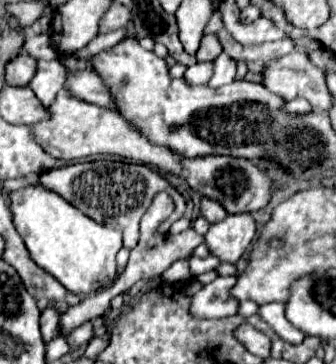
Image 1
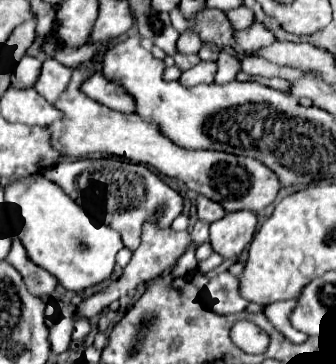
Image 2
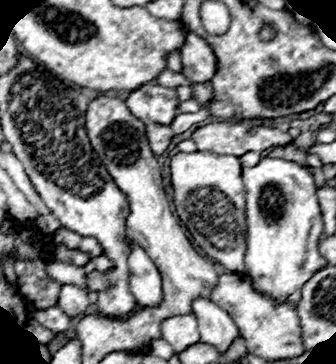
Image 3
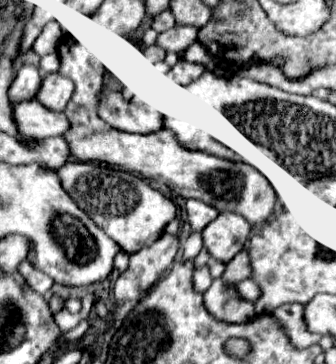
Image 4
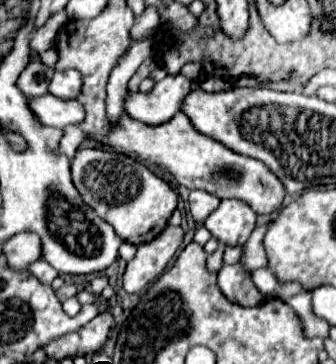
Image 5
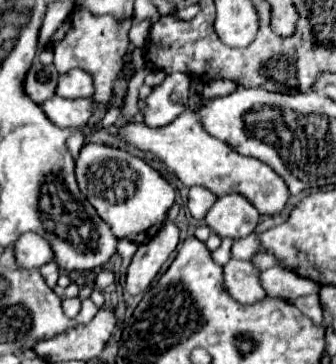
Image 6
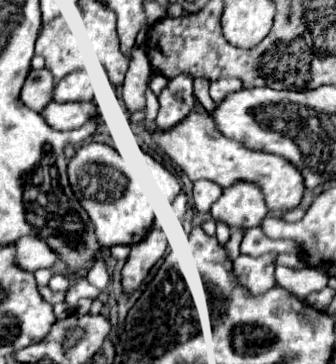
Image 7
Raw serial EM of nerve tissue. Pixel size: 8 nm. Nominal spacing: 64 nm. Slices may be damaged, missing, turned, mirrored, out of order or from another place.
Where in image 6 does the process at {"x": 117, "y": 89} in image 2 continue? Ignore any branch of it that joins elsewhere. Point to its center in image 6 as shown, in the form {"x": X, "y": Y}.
{"x": 163, "y": 107}

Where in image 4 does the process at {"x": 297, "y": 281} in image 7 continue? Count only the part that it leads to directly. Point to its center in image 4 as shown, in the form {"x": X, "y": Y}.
{"x": 247, "y": 289}

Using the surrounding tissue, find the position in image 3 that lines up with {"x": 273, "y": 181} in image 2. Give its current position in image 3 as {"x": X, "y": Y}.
{"x": 90, "y": 111}

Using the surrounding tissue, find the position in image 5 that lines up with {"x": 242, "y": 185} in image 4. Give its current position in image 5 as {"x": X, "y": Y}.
{"x": 247, "y": 177}

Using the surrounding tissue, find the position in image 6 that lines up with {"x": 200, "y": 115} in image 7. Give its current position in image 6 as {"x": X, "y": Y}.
{"x": 197, "y": 116}

